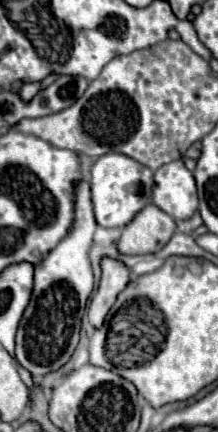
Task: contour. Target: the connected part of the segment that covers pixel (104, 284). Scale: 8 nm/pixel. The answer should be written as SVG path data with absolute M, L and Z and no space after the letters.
M102 259L102 279L100 279L96 295L90 301L90 309L88 309L92 327L96 327L96 329L102 327L118 293L126 285L128 285L128 269L114 259Z

